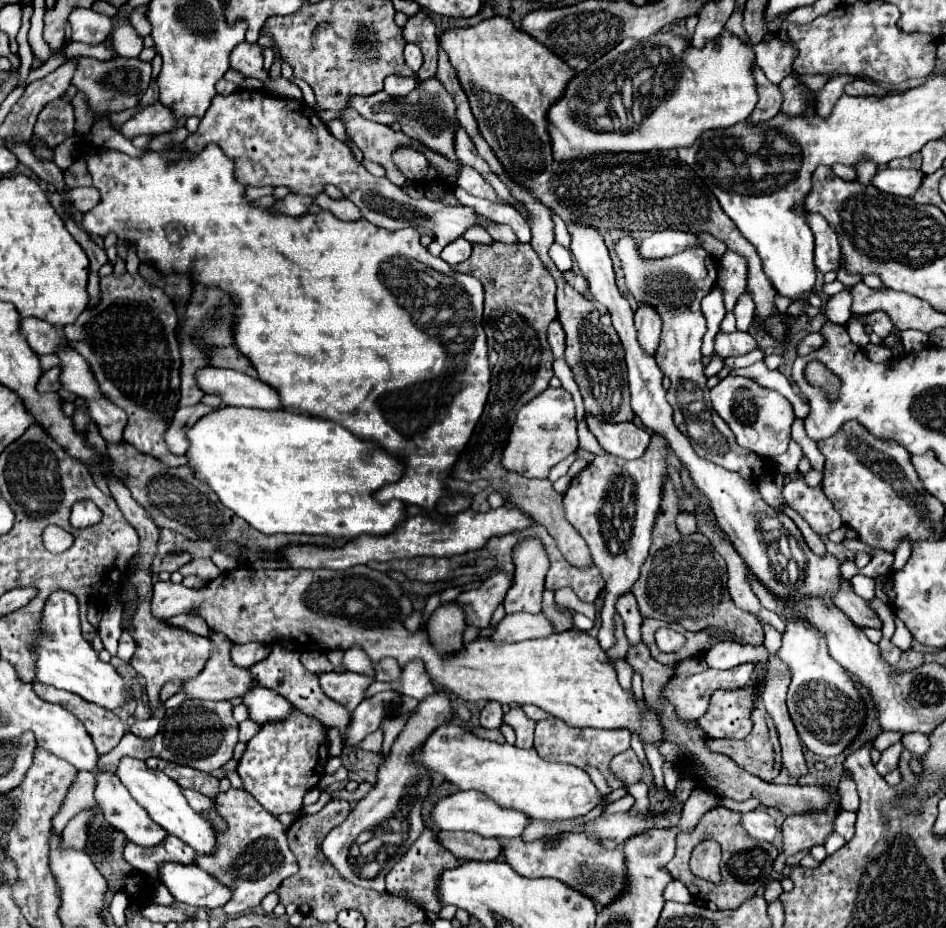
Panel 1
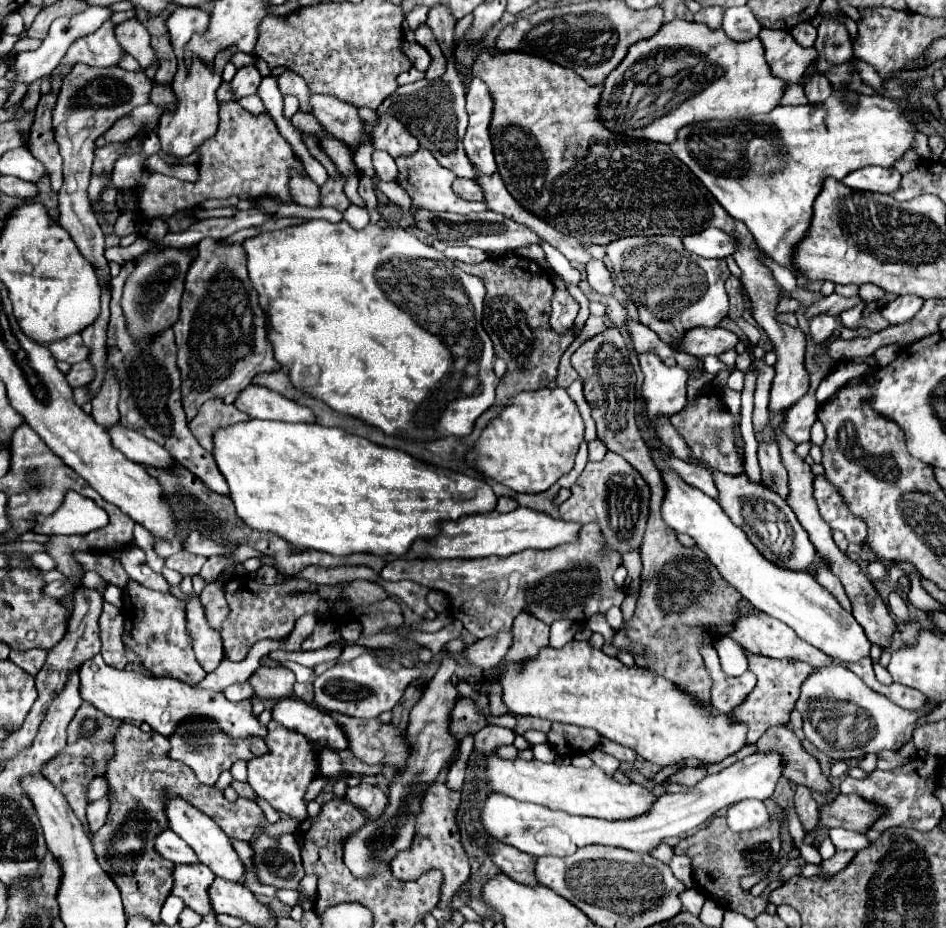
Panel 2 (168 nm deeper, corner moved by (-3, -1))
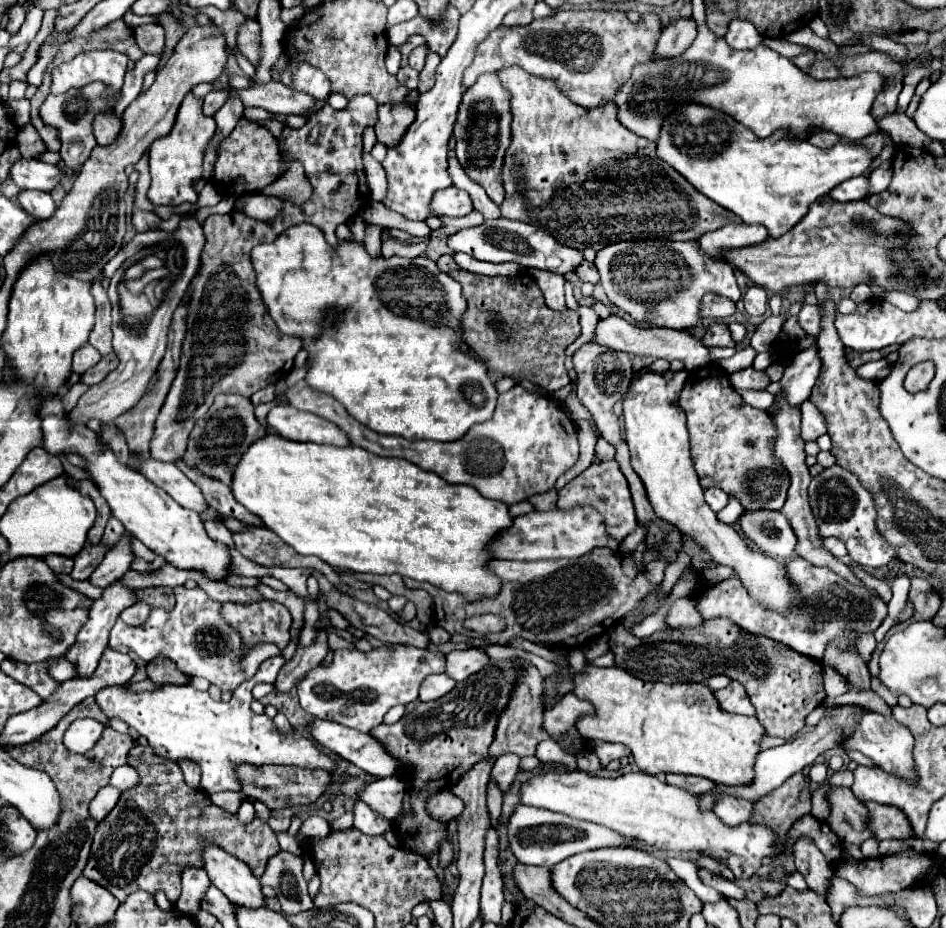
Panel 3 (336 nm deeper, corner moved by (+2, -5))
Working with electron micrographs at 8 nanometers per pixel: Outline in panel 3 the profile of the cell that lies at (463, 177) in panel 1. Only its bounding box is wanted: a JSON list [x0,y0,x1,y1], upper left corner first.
[432,187,472,217]

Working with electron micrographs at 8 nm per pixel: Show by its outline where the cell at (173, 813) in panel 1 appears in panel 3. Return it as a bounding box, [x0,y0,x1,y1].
[204,845,266,909]

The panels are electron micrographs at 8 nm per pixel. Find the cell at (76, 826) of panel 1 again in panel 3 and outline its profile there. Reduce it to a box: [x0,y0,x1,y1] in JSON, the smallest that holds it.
[90,785,122,821]

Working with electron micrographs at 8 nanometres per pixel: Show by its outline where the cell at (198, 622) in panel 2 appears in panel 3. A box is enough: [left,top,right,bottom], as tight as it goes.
[110,587,280,691]

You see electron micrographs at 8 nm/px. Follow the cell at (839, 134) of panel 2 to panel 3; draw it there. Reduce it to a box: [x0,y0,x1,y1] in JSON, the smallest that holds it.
[658,103,872,237]

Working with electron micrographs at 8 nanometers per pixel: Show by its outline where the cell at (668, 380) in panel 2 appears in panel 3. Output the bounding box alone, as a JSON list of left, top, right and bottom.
[622,369,794,613]

